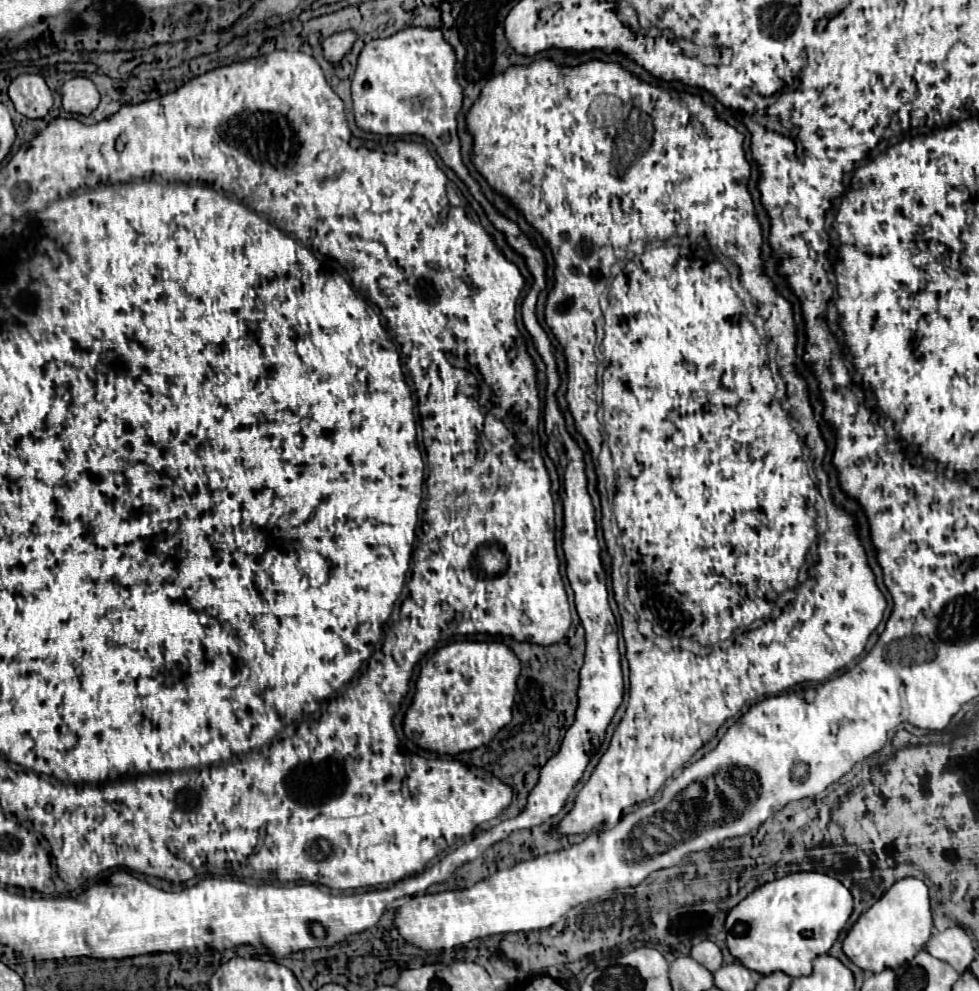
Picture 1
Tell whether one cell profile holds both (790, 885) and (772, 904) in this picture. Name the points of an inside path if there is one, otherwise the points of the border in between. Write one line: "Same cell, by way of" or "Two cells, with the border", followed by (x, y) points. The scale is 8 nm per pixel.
Same cell, by way of (776, 900)

